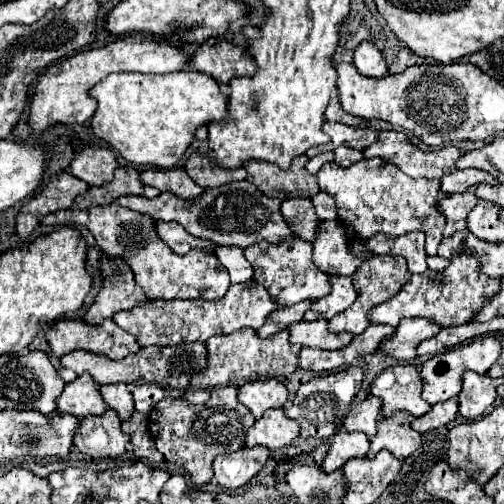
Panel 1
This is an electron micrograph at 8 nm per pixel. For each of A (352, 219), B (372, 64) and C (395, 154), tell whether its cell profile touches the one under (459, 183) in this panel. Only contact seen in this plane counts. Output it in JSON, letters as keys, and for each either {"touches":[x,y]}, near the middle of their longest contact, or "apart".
{"A":{"touches":[440,188]},"B":"apart","C":{"touches":[448,174]}}

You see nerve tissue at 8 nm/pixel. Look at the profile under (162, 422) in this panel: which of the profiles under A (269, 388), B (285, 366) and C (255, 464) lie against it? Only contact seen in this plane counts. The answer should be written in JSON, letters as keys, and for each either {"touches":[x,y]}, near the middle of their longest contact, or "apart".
{"A":{"touches":[244,404]},"B":{"touches":[222,386]},"C":{"touches":[219,455]}}

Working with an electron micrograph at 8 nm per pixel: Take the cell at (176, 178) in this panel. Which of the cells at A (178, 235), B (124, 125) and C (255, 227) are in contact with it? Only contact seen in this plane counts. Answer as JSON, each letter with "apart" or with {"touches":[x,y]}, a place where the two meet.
{"A":"apart","B":{"touches":[159,168]},"C":{"touches":[181,197]}}

